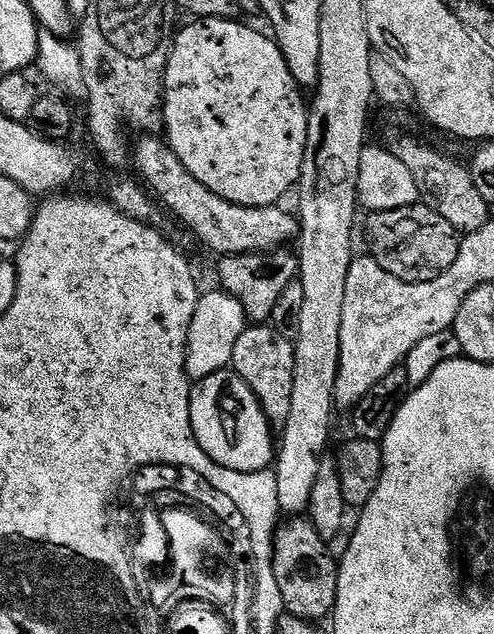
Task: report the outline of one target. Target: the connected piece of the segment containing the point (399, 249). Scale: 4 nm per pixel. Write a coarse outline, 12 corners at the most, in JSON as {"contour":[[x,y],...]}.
{"contour":[[432,209],[371,213],[369,257],[401,282],[431,282],[460,235]]}

